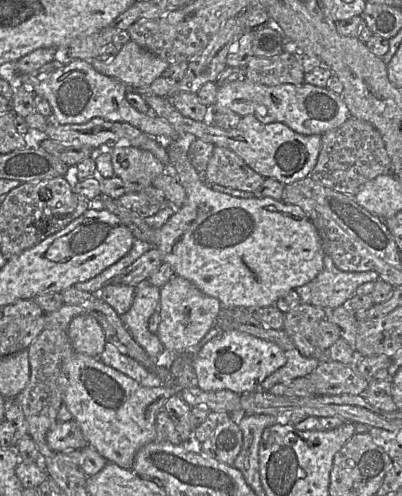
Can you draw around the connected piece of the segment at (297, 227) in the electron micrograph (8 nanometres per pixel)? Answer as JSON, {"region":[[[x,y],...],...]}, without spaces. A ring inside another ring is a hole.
{"region":[[[180,133],[180,137],[174,141],[163,141],[166,143],[166,149],[168,151],[168,156],[170,158],[170,164],[174,167],[178,180],[186,191],[186,200],[181,208],[179,208],[174,215],[172,215],[169,220],[159,229],[154,229],[147,225],[145,220],[141,218],[136,213],[126,209],[121,206],[117,199],[113,199],[108,195],[101,194],[99,200],[92,200],[91,207],[93,209],[104,209],[110,213],[116,215],[122,223],[124,223],[133,233],[136,239],[148,242],[152,247],[156,247],[162,255],[163,262],[169,263],[174,273],[181,276],[191,283],[193,283],[197,288],[199,288],[203,293],[217,298],[222,307],[249,307],[249,308],[262,308],[269,305],[275,305],[275,302],[287,295],[291,290],[295,290],[299,286],[305,285],[312,281],[323,269],[325,252],[322,246],[322,242],[318,231],[316,230],[314,224],[307,217],[304,211],[292,204],[284,203],[283,201],[275,200],[273,198],[240,198],[235,197],[226,193],[218,192],[208,187],[202,179],[202,174],[199,173],[192,165],[189,157],[188,150],[190,144],[196,139],[196,137],[190,133]]]}

